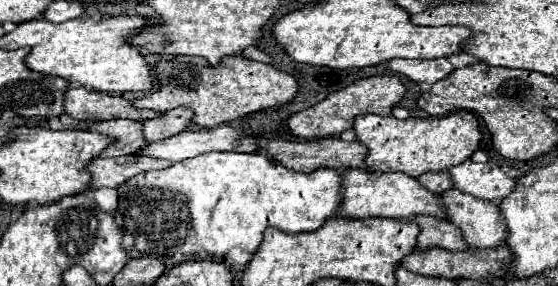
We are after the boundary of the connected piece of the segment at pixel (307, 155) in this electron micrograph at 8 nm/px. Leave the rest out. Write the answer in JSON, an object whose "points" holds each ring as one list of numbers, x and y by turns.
{"points":[[327,137,327,139,313,139,313,141,285,141,285,139,255,139,259,141,259,153,275,159,277,163,295,169,295,171,315,171,319,167,365,167,365,155,367,147,361,141,341,141,339,137]]}

